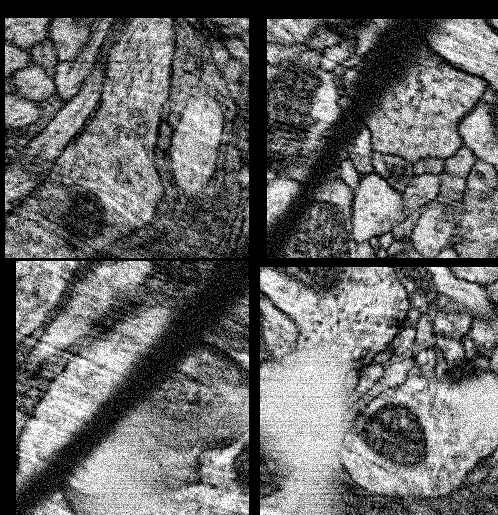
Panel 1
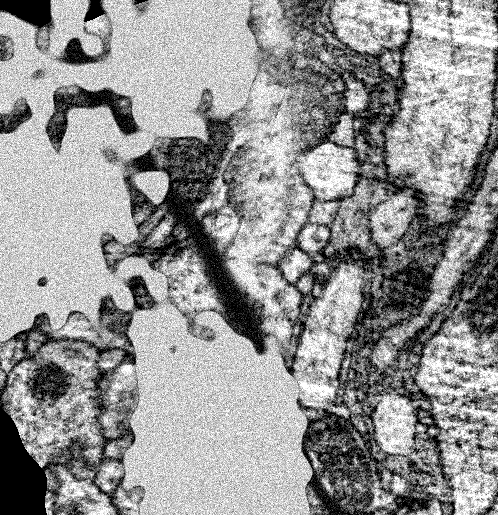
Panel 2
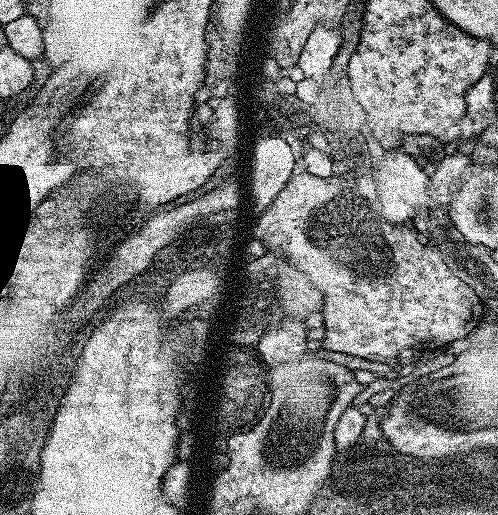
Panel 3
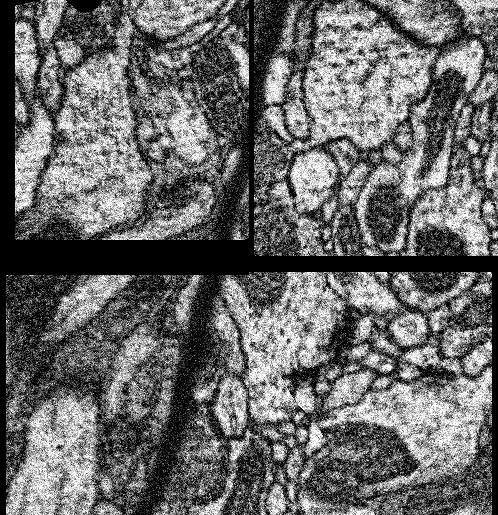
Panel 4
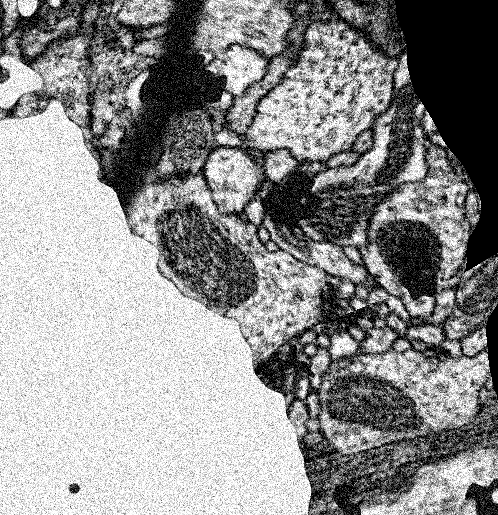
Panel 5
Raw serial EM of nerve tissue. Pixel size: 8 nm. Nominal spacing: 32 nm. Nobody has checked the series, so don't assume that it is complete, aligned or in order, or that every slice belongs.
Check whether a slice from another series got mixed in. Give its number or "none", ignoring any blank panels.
none

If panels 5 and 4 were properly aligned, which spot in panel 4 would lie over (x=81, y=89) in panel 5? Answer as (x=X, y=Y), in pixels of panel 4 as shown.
(x=124, y=105)

